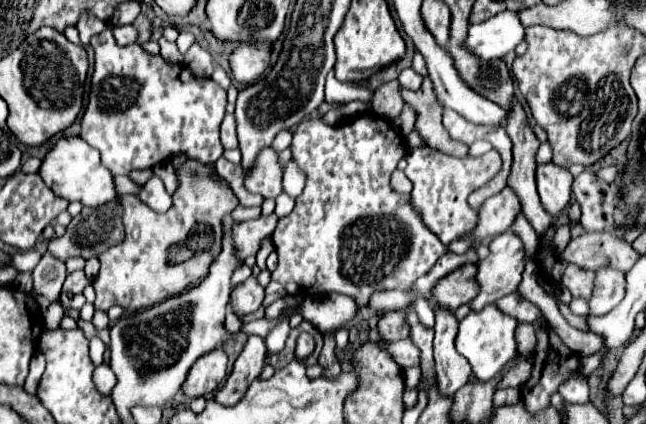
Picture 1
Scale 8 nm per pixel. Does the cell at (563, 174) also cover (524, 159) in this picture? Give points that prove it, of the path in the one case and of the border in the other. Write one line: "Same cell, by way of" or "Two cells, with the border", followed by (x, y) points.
Two cells, with the border (537, 164), (535, 170), (537, 192), (539, 193), (541, 204), (544, 206), (545, 212), (550, 213), (550, 215), (552, 215), (552, 217), (555, 219)

